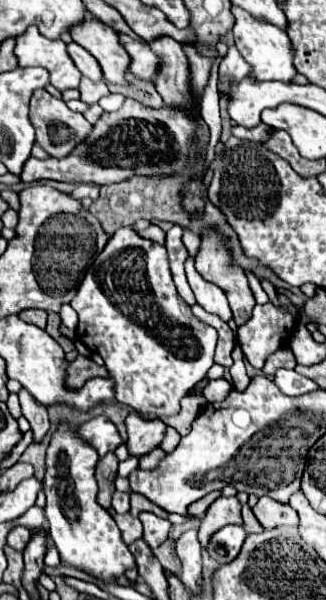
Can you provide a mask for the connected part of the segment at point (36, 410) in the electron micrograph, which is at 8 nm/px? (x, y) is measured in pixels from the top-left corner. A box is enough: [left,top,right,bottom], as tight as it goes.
[20,390,50,444]

